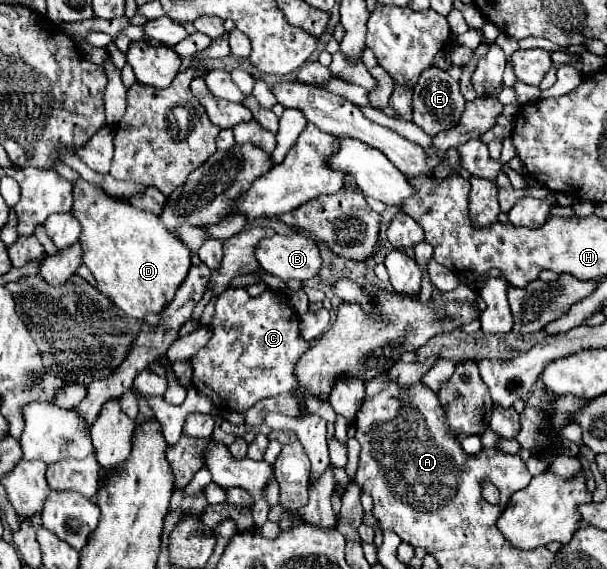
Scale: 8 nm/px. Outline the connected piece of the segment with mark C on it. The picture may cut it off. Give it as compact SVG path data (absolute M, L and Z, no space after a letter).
M228 288L216 300L216 312L212 318L214 334L210 342L190 360L194 368L192 382L196 390L208 396L216 408L242 414L268 396L278 396L282 392L296 390L296 362L310 348L310 344L300 338L298 324L300 318L282 292L264 290L260 296L252 298L248 296L246 288Z

